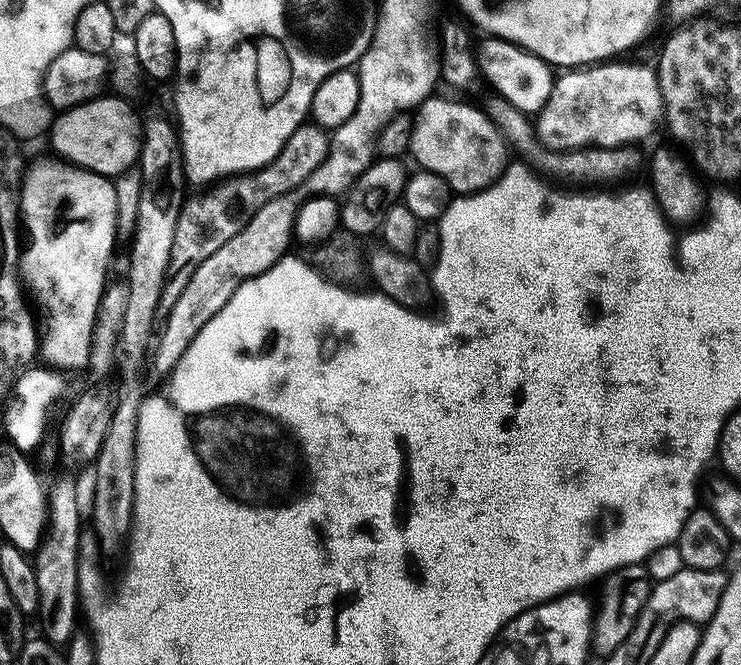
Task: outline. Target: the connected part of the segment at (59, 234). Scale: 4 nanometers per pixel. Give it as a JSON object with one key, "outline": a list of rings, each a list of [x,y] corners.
{"outline":[[[51,158],[51,159],[52,160],[44,160],[41,162],[41,164],[34,165],[33,168],[31,165],[31,167],[29,167],[27,171],[23,173],[23,176],[22,176],[22,183],[20,186],[20,203],[18,205],[18,212],[19,212],[19,215],[22,217],[23,227],[24,227],[24,224],[26,227],[28,227],[28,236],[30,239],[32,239],[32,241],[29,242],[28,248],[26,244],[26,247],[23,249],[23,251],[21,251],[20,258],[18,261],[18,272],[19,272],[19,275],[22,277],[23,283],[26,285],[27,291],[30,293],[30,296],[31,296],[30,291],[32,291],[32,296],[34,299],[36,299],[37,306],[40,307],[42,311],[44,311],[44,328],[42,324],[42,331],[39,333],[39,336],[38,336],[39,359],[43,361],[45,365],[51,366],[53,369],[56,369],[56,370],[65,370],[64,368],[80,368],[80,370],[84,370],[84,369],[87,369],[88,355],[91,352],[91,336],[92,336],[92,331],[95,328],[96,312],[99,309],[100,300],[104,296],[104,292],[106,289],[106,281],[104,282],[104,279],[106,279],[108,276],[108,259],[110,259],[112,256],[112,247],[115,246],[116,237],[118,237],[118,231],[116,229],[115,186],[113,184],[113,181],[109,179],[109,177],[100,176],[96,172],[91,172],[90,170],[86,170],[85,168],[78,168],[76,167],[75,164],[67,163],[59,158]]]}

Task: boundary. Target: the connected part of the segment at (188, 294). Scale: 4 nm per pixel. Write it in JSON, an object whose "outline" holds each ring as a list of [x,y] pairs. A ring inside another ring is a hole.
{"outline":[[[286,195],[266,202],[266,206],[262,206],[262,210],[258,210],[258,214],[254,214],[254,218],[250,218],[250,222],[246,222],[246,226],[238,230],[230,242],[214,250],[214,254],[210,254],[210,258],[206,258],[206,262],[194,270],[190,282],[179,294],[168,316],[163,317],[164,329],[160,332],[160,341],[155,341],[150,356],[153,373],[156,371],[158,375],[167,377],[182,354],[186,354],[190,342],[194,342],[198,330],[202,330],[202,326],[206,326],[206,322],[210,322],[210,318],[214,318],[214,314],[218,314],[226,302],[230,302],[234,290],[238,290],[242,282],[270,270],[270,266],[277,264],[286,255],[289,251],[288,243],[294,240],[298,209],[297,201],[292,199],[291,195]]]}

